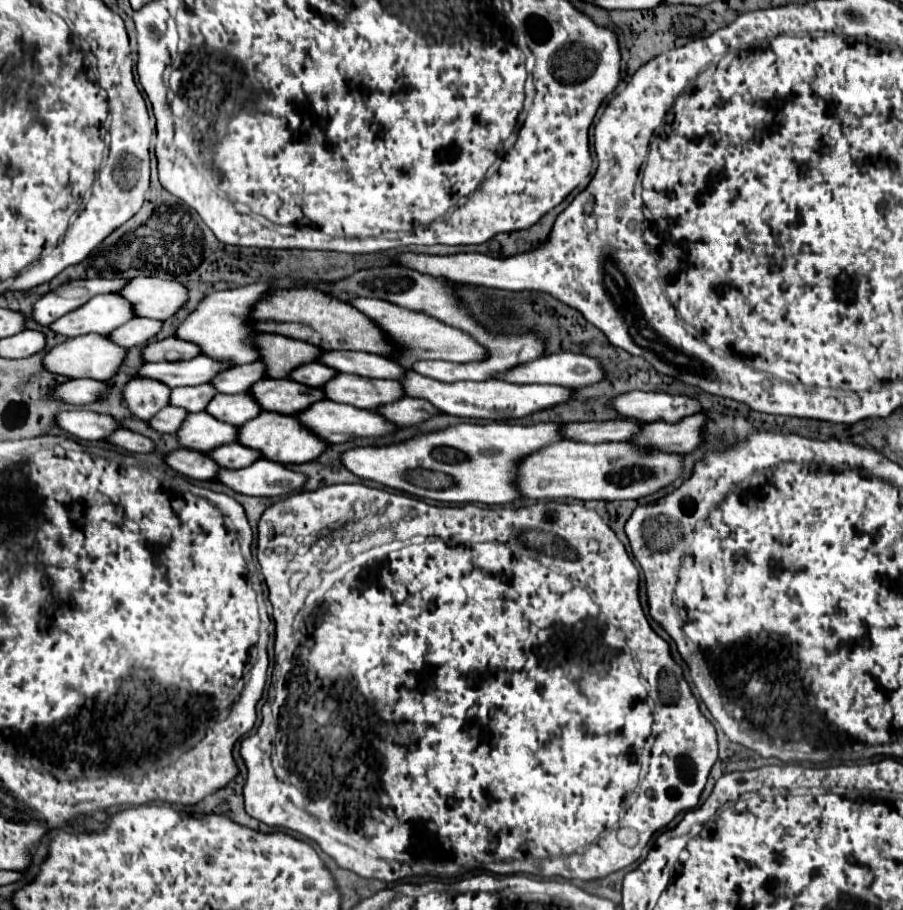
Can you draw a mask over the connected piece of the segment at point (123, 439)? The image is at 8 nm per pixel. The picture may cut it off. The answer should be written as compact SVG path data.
M124 428L116 430L116 432L108 438L108 442L116 444L116 446L120 446L120 448L126 448L128 452L154 452L154 450L156 450L154 442L152 442L148 436L142 436L142 434L138 434L138 432L124 430Z

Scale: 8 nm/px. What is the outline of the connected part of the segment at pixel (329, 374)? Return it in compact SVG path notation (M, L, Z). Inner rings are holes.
M312 362L310 366L302 366L302 368L294 370L294 374L290 374L292 380L296 380L304 386L312 386L312 388L322 388L334 376L338 376L338 372L330 366L320 364L320 362Z

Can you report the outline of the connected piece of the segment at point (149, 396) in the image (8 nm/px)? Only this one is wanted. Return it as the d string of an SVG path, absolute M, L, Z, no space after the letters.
M134 378L124 388L128 408L142 420L150 420L158 410L168 406L170 388L152 378Z

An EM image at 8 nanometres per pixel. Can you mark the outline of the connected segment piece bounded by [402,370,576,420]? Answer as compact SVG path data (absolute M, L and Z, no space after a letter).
M410 370L406 378L402 380L402 386L406 386L406 396L414 398L426 398L432 402L438 410L462 416L462 418L484 418L484 416L530 416L540 410L548 410L558 406L560 402L570 402L576 398L576 392L572 388L564 386L550 386L550 384L512 384L504 380L486 380L486 382L438 382L426 376L420 376Z

